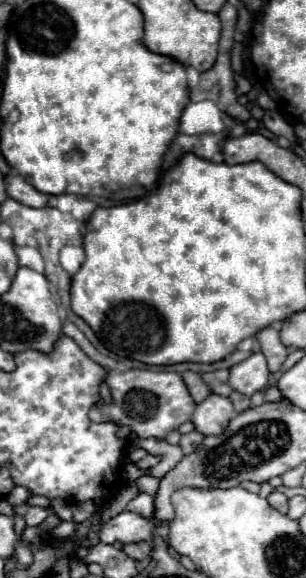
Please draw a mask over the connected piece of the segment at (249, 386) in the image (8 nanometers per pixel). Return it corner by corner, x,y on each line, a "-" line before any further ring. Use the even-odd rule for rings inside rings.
256,352
230,368
230,386
240,394
252,396
254,392
266,388
268,376
270,372
266,368
266,358
262,352

